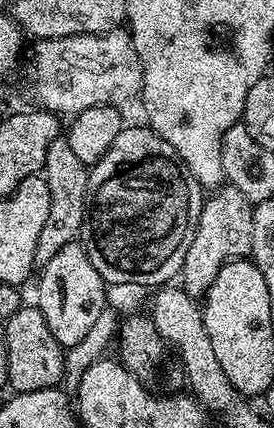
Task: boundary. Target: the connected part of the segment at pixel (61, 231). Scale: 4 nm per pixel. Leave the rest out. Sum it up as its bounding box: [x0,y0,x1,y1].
[35,137,90,269]

